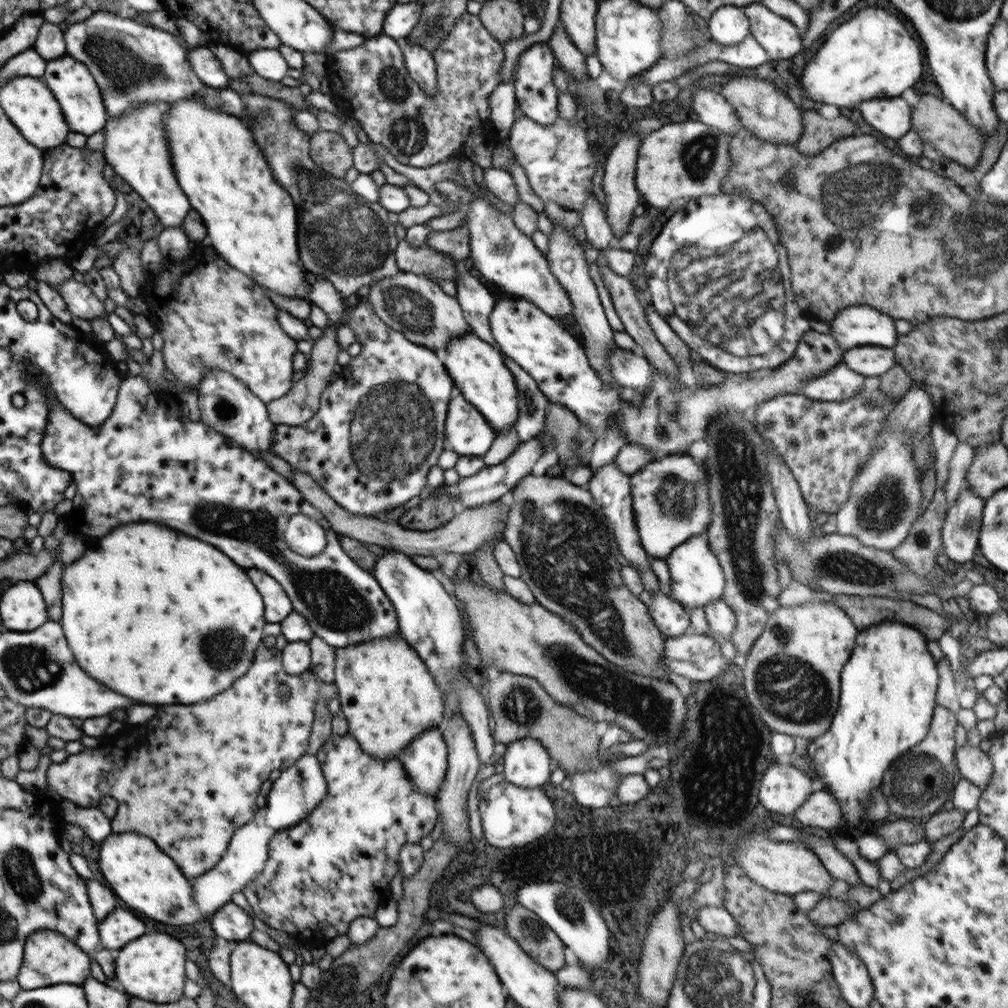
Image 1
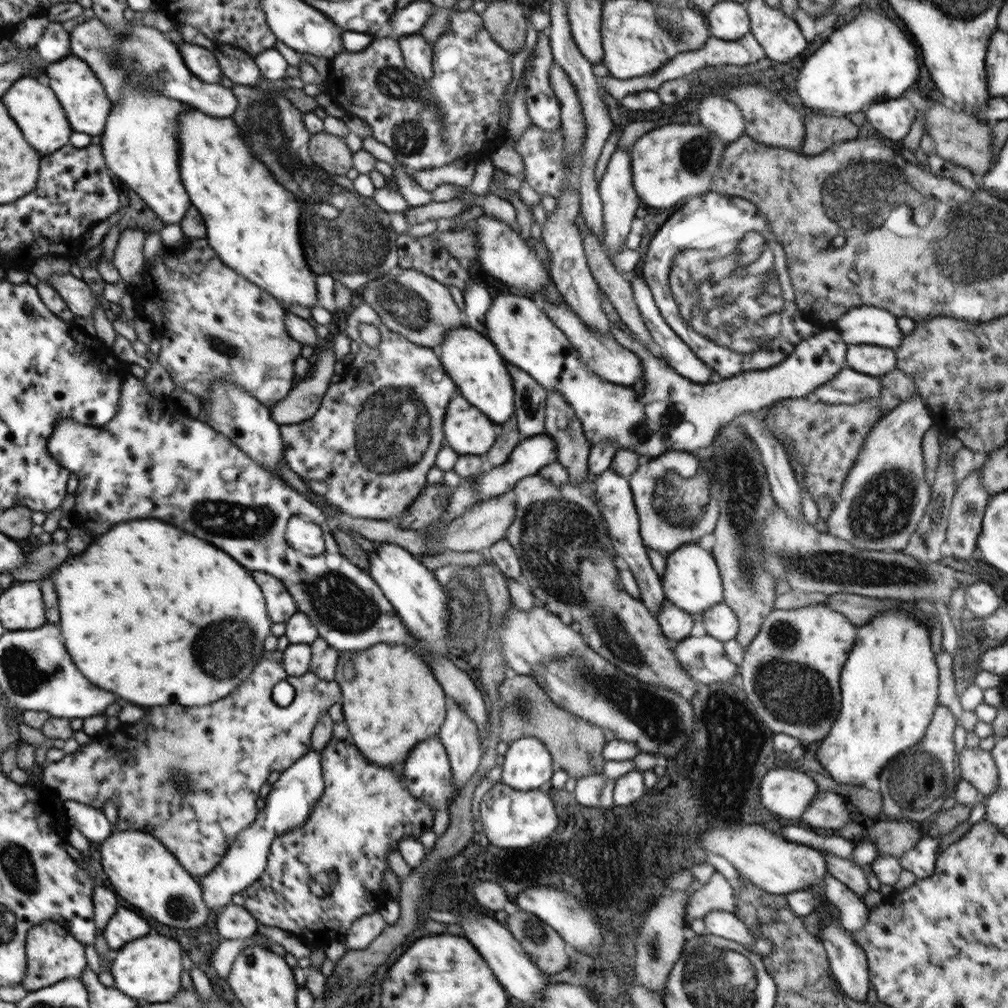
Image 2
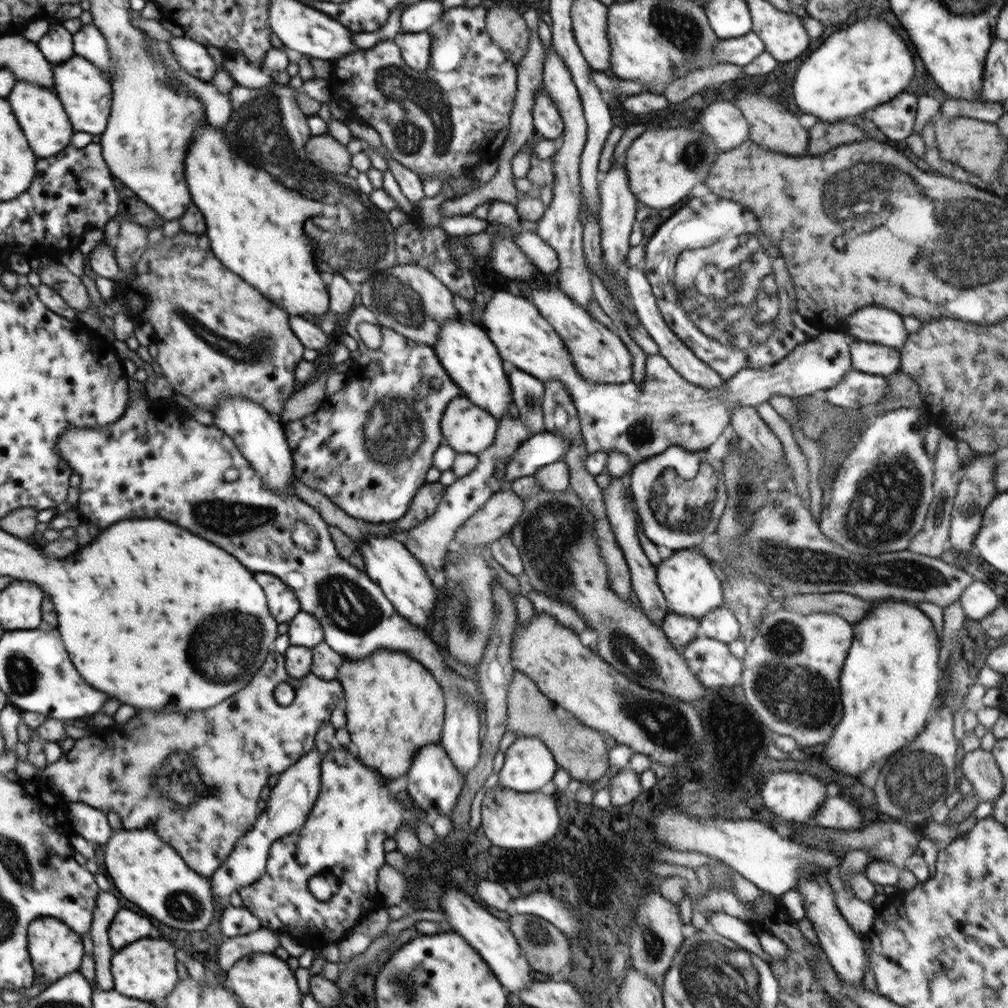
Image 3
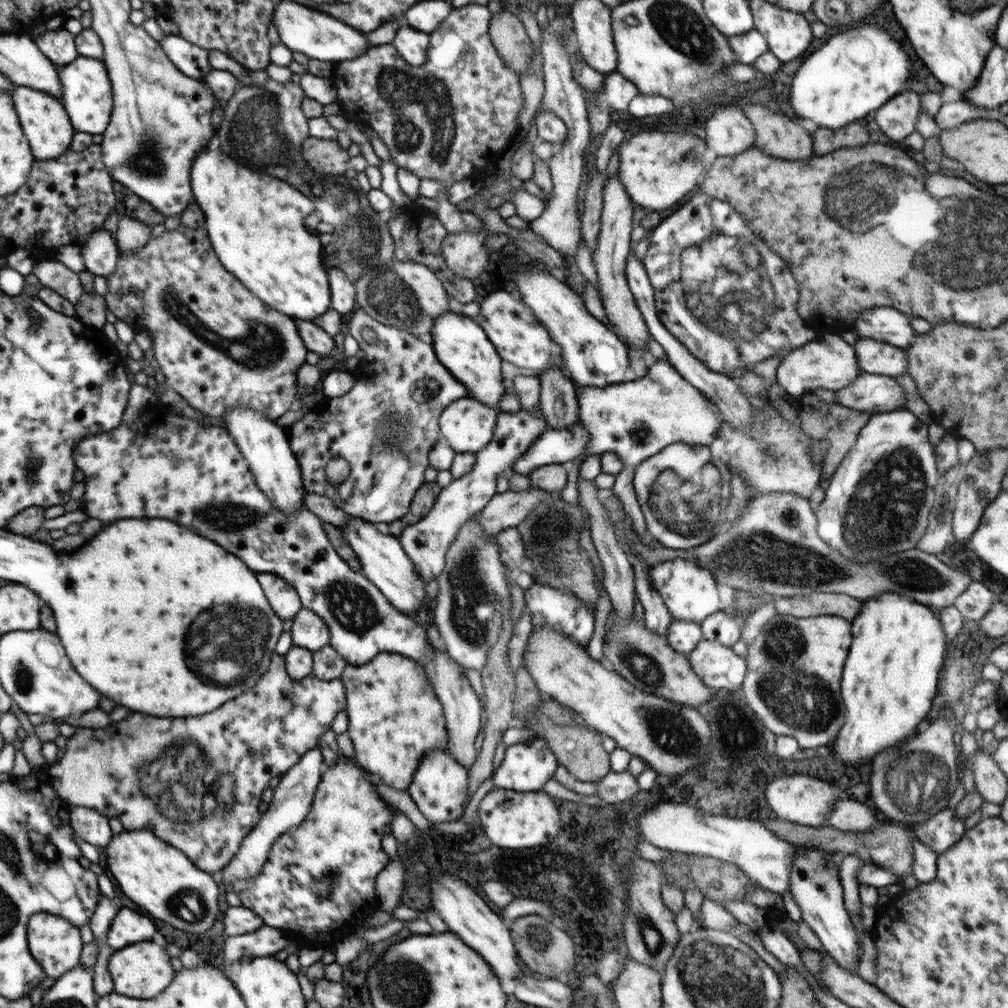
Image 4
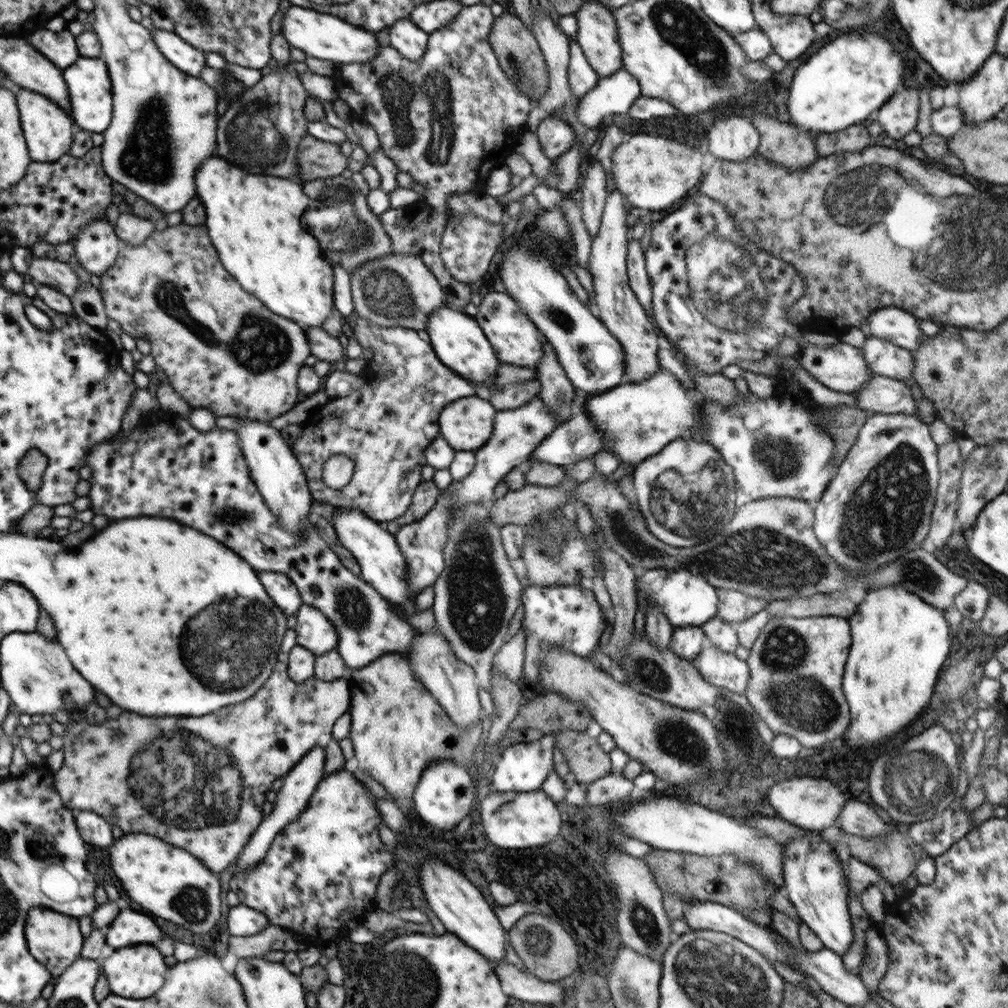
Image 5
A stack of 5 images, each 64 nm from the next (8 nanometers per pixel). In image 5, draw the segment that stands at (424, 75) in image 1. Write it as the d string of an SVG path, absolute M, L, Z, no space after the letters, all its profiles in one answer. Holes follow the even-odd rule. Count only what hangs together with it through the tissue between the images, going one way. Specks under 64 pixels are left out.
M402 18L389 26L387 44L398 50L403 58L419 61L426 53L428 34L409 18Z

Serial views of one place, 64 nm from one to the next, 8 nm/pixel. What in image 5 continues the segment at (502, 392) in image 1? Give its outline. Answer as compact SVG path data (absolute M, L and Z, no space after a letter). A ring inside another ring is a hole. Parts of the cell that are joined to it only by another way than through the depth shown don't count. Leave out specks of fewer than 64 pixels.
M444 306L428 315L426 328L432 348L440 362L462 378L473 382L477 386L476 394L488 399L498 387L493 382L493 374L496 374L501 362L475 317L467 315L462 309Z

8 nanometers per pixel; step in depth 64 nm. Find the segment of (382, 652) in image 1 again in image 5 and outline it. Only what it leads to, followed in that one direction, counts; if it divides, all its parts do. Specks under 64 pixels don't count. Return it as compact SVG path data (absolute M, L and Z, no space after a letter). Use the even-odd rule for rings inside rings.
M385 653L381 656L378 656L374 662L368 664L364 668L352 668L350 669L349 678L346 678L349 682L349 689L351 690L351 707L349 708L349 713L351 714L351 725L349 737L351 738L353 744L353 751L358 761L358 766L360 771L367 772L376 782L379 782L384 786L386 792L394 798L394 800L398 800L398 804L400 804L400 809L403 812L407 812L405 808L407 806L414 806L413 802L413 794L416 790L416 786L420 782L420 777L424 770L426 770L433 762L439 760L439 758L445 758L446 760L453 760L456 764L462 765L467 768L471 765L474 765L473 758L474 754L476 754L476 748L478 748L478 744L480 744L480 740L482 740L482 719L478 718L475 720L474 728L470 728L468 732L466 730L458 730L457 724L447 715L445 708L440 706L440 703L431 695L428 690L424 688L424 685L421 684L417 678L413 675L413 672L410 668L410 663L406 655L402 653Z

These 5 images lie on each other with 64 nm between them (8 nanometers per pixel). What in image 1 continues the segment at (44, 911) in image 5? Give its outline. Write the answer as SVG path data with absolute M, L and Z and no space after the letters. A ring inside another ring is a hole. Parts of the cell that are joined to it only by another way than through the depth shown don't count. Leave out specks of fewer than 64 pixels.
M36 930L27 939L26 958L23 960L23 966L20 967L17 978L22 989L34 990L60 983L83 986L88 976L92 976L90 975L90 958L72 940L64 938L62 934L54 930Z

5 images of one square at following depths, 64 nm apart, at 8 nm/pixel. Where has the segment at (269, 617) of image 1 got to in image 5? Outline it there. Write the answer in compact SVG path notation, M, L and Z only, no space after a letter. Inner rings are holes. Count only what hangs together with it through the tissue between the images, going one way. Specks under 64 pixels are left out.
M264 571L264 590L287 617L298 612L303 605L298 588L287 574Z

